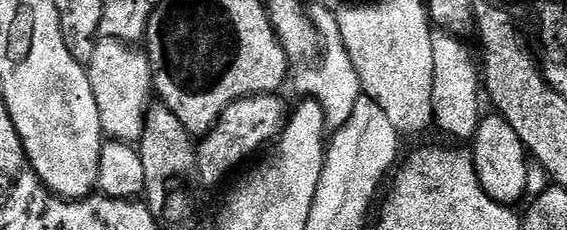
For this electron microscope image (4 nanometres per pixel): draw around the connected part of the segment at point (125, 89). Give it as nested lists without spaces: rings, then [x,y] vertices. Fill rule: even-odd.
[[[101,39],[87,65],[91,91],[99,108],[102,132],[110,140],[130,145],[140,140],[145,113],[153,95],[153,74],[150,73],[148,56],[144,52],[139,51],[137,54],[133,50],[132,46],[121,40]]]

